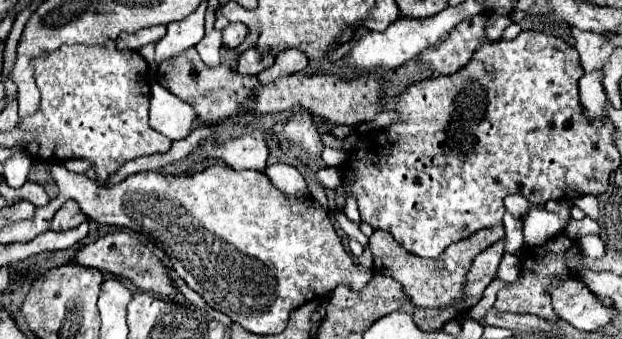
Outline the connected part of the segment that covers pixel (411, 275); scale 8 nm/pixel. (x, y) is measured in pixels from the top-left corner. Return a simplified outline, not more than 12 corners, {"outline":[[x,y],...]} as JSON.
{"outline":[[374,230],[374,270],[396,278],[420,308],[466,298],[472,260],[500,238],[478,230],[438,258],[402,250]]}

